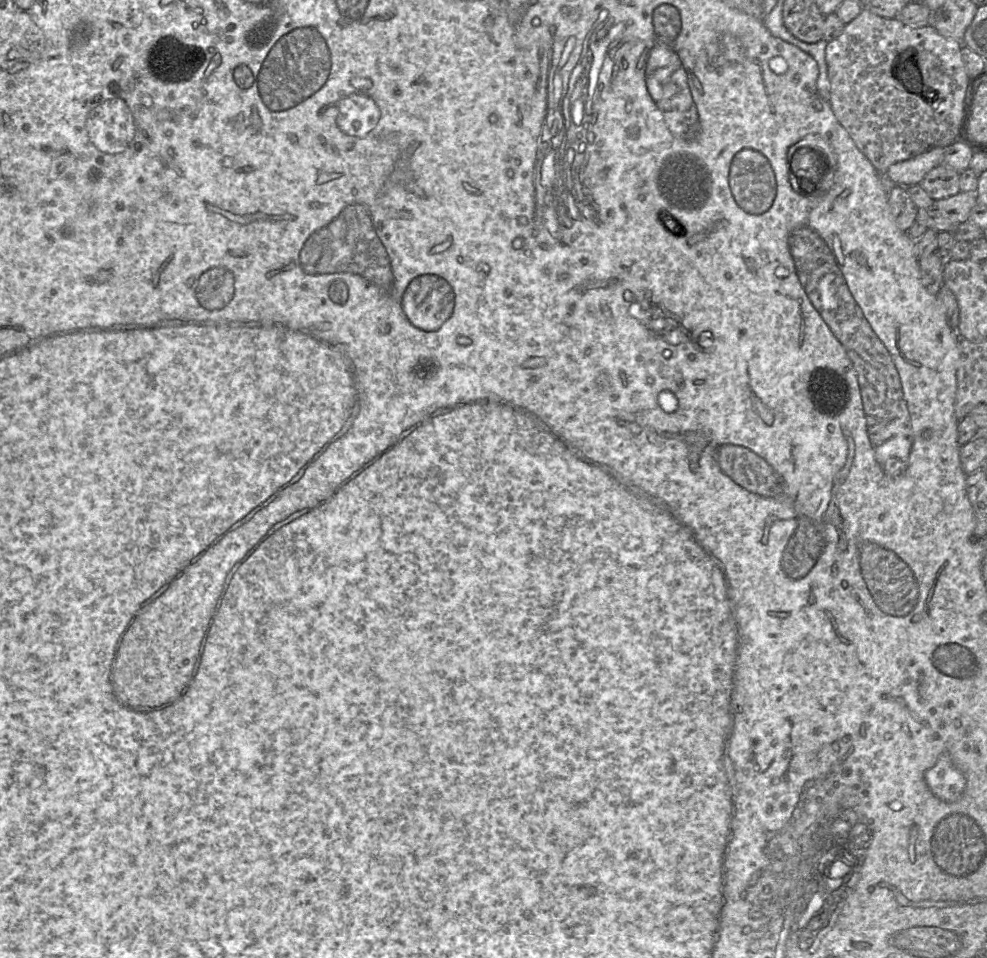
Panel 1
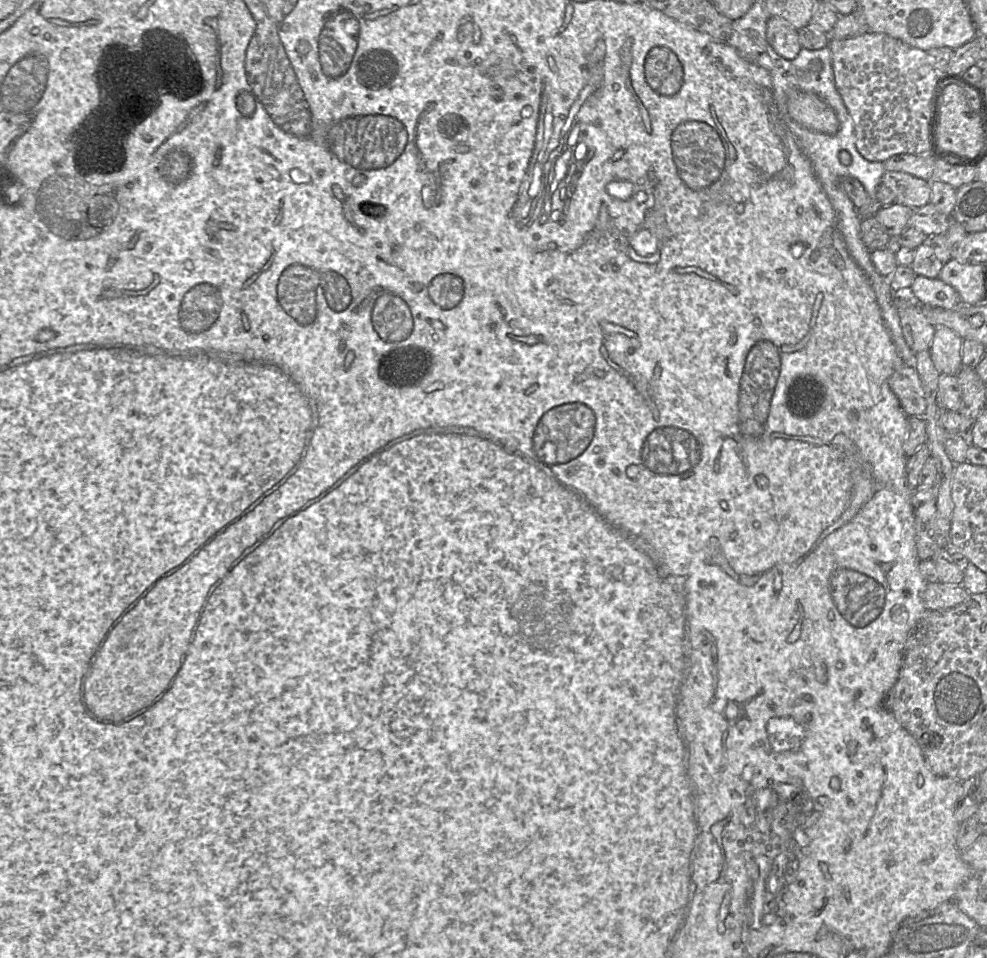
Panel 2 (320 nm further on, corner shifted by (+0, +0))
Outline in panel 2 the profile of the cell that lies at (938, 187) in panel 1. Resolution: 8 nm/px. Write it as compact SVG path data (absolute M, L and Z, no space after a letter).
M885 171L881 183L889 188L895 203L918 208L930 202L930 182L905 172Z

